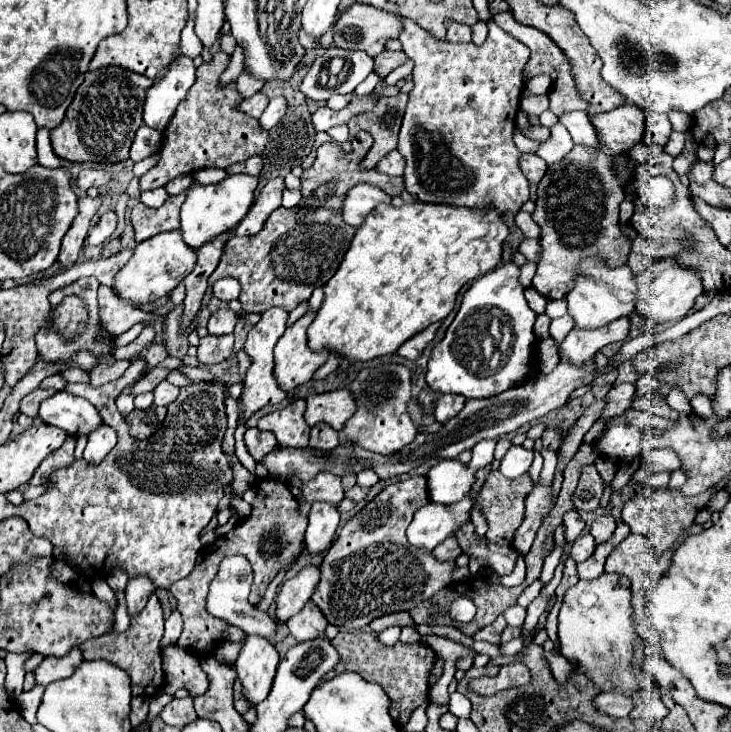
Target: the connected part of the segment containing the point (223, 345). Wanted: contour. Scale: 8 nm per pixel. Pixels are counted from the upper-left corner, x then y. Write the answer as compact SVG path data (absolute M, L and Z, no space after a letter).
M233 333L229 335L207 335L201 339L197 349L197 359L203 365L213 365L225 361L233 353Z

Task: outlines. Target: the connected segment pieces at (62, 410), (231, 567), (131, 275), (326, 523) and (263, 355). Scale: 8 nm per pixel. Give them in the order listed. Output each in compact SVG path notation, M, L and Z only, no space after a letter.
M59 391L53 397L45 399L39 405L37 419L49 425L57 425L75 437L89 435L93 429L103 425L99 413L87 399L71 395L67 391Z
M235 555L235 557L223 559L221 565L219 565L219 573L211 581L209 595L205 599L205 609L213 617L225 619L225 623L239 627L245 635L261 635L265 639L273 639L275 631L277 631L277 623L267 613L263 613L257 607L253 607L248 600L251 591L251 581L253 581L253 571L249 567L249 561L243 555Z
M167 231L161 235L155 235L153 239L147 239L145 243L139 243L133 251L133 257L127 261L127 265L115 275L113 291L121 295L127 303L133 303L135 307L153 303L159 297L171 293L183 279L193 271L197 253L191 247L185 247L181 231Z
M313 503L309 513L309 527L305 533L305 551L319 555L331 547L339 525L339 511L329 503Z
M273 307L273 309L269 309L269 311L263 313L261 321L259 321L259 323L249 331L249 335L247 335L247 341L245 341L245 347L243 347L243 349L245 349L245 353L249 355L251 365L249 365L249 369L247 369L245 377L243 377L243 383L245 383L243 395L241 395L243 421L247 421L247 419L249 419L253 413L257 413L259 409L263 409L263 407L267 407L267 405L277 405L277 403L281 403L281 401L287 397L287 393L277 387L277 381L275 381L275 377L273 377L273 347L275 347L275 343L279 341L279 337L285 333L287 317L289 317L289 313L285 313L283 309Z

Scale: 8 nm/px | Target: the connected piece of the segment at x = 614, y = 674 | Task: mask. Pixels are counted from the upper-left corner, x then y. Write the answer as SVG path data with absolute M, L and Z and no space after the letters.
M603 573L597 579L579 581L565 593L559 611L561 653L579 661L579 667L601 691L625 693L627 689L639 689L639 681L631 675L633 641L637 637L631 615L631 583L625 575Z

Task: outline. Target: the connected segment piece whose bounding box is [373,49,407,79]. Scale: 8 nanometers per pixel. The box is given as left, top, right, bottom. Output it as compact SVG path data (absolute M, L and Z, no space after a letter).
M385 49L373 61L375 61L375 69L373 71L377 75L381 75L381 79L385 79L395 67L403 65L407 61L407 57L403 55L403 51L389 51L389 49Z

